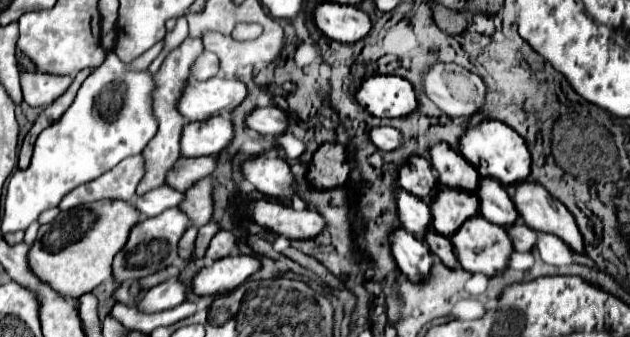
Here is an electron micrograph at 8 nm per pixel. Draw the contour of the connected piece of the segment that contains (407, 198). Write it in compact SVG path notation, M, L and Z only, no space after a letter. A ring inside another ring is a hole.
M406 190L396 192L396 202L398 202L398 214L402 226L412 232L414 236L424 238L428 230L432 230L430 222L430 206L422 202L422 198L416 198L408 194Z

